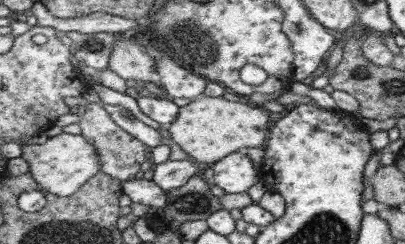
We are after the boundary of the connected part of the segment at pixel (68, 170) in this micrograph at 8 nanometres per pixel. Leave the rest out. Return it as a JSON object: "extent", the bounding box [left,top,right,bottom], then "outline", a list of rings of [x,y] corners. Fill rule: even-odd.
{"extent":[21,133,101,197],"outline":[[[60,133],[48,138],[42,145],[24,145],[21,155],[28,164],[28,173],[40,185],[41,191],[58,197],[69,196],[84,185],[86,180],[101,172],[98,152],[82,135]]]}

